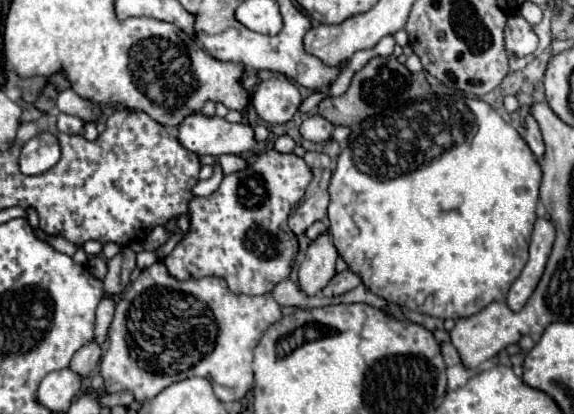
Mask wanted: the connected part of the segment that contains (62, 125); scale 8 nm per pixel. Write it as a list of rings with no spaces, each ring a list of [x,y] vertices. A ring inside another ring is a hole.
[[[59,113],[57,127],[59,127],[61,133],[83,135],[83,121],[79,117],[73,117],[73,115],[67,115],[67,113]]]

